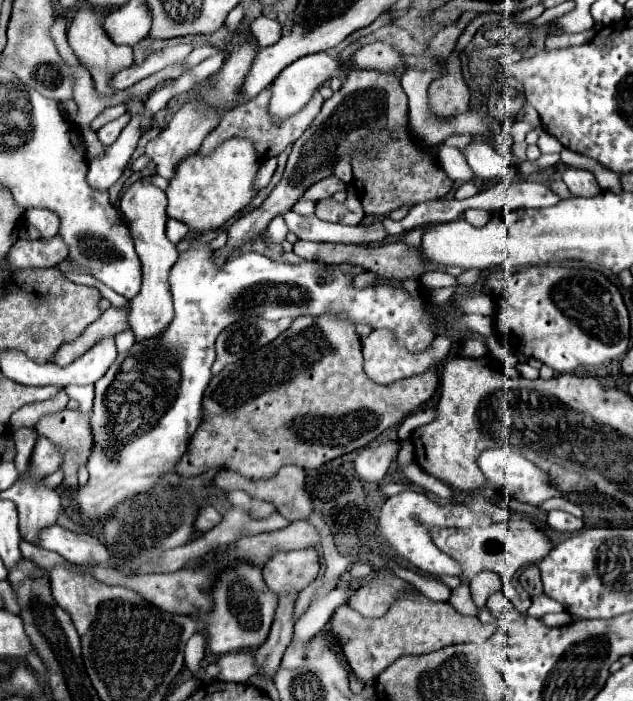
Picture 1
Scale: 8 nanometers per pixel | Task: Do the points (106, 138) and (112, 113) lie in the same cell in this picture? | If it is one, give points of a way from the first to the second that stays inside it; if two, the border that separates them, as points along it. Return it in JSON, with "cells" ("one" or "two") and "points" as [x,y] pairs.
{"cells":"two","points":[[96,132],[106,123],[115,121],[118,117],[127,114]]}

